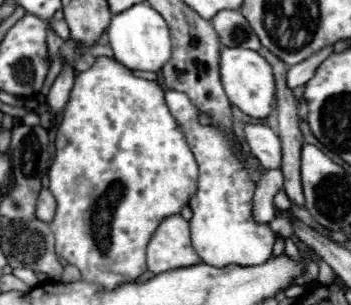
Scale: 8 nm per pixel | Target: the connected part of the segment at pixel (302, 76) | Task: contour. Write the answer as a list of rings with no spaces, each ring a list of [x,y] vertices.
[[[333,44],[321,48],[317,54],[313,54],[309,60],[303,60],[301,64],[295,64],[289,68],[289,88],[297,88],[297,86],[303,86],[311,76],[313,72],[317,70],[317,66],[333,52]]]

